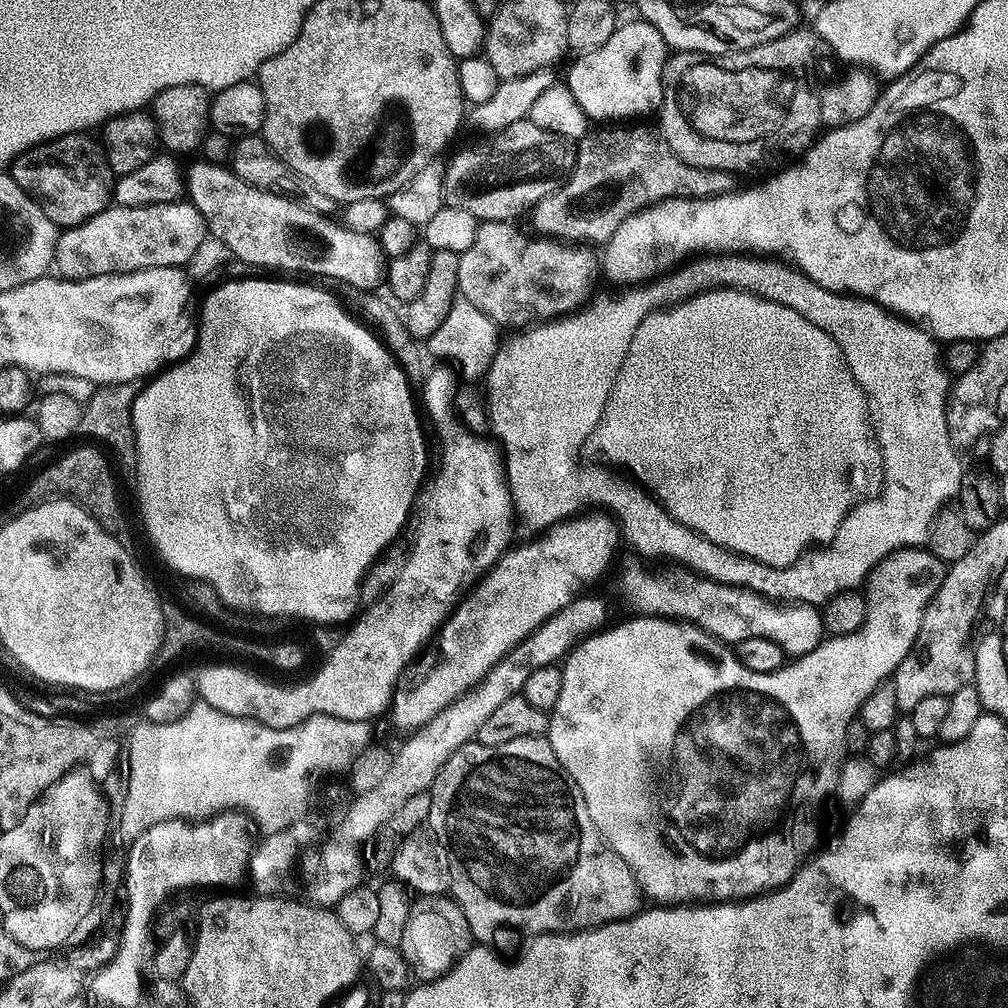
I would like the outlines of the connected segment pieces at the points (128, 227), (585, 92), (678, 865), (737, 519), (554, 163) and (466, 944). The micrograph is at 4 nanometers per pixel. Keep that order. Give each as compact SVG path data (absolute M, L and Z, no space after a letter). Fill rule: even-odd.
M177 202L175 204L147 204L146 206L138 206L131 208L130 206L109 206L103 212L94 214L94 218L90 218L86 223L79 224L73 228L63 229L56 238L56 258L55 267L60 267L59 275L66 280L89 280L95 276L116 276L120 272L137 272L138 270L146 270L147 268L178 268L187 265L189 258L194 254L198 246L202 245L206 237L206 229L202 214L198 214L198 210L194 205L187 202Z
M633 18L629 24L621 23L614 30L609 40L600 48L592 50L585 55L584 61L576 63L566 77L570 94L574 94L574 102L582 106L582 110L592 122L624 122L627 116L648 116L659 109L664 101L664 64L670 55L670 49L664 43L662 34L650 26L650 22Z
M923 547L901 549L898 552L893 552L892 555L888 556L887 559L872 572L866 582L866 588L869 588L866 592L868 598L868 614L866 622L860 627L859 631L854 634L834 636L825 639L810 654L797 656L791 662L785 663L783 667L780 667L776 672L772 673L755 673L754 670L748 670L739 660L737 653L733 651L729 645L725 644L722 640L717 640L716 637L709 634L709 632L703 632L697 624L690 624L682 620L674 620L663 616L646 616L643 614L633 615L633 620L624 620L621 624L616 625L613 623L611 626L605 627L599 632L593 632L591 636L587 636L581 644L576 645L576 647L568 653L562 664L561 694L548 717L546 739L548 745L554 750L558 762L562 762L562 766L570 774L570 778L574 778L578 790L582 790L582 798L586 798L586 810L590 810L590 818L594 818L594 826L598 826L598 830L603 834L608 845L632 867L634 878L640 883L640 891L645 897L653 896L653 898L656 899L653 901L660 906L684 906L689 902L712 902L715 900L720 902L735 902L771 892L772 889L781 888L791 880L792 875L800 869L800 865L805 863L805 861L817 851L818 845L821 843L820 807L823 806L824 799L826 799L827 796L831 797L833 793L835 793L836 783L840 777L840 766L846 759L846 745L844 742L846 730L850 726L850 722L861 715L863 703L866 702L871 692L879 687L881 683L887 681L889 677L895 673L896 668L902 662L902 658L906 658L906 654L910 654L910 650L918 638L918 626L922 626L922 614L926 610L930 598L938 590L940 580L944 577L945 571L945 565Z
M715 288L712 291L712 296L700 296L700 300L692 300L692 304L683 304L681 308L675 308L672 312L660 312L657 316L644 320L644 328L640 328L640 332L636 332L636 344L632 344L632 356L628 356L628 364L624 364L624 376L620 376L620 388L616 388L616 400L612 400L612 412L608 412L608 420L604 420L604 424L601 426L600 432L596 432L596 436L598 447L604 448L604 456L608 456L608 460L616 460L616 462L648 460L647 488L652 488L652 492L656 492L656 496L660 496L660 500L664 500L664 504L668 504L668 514L682 527L689 528L690 531L696 532L701 539L709 540L717 544L719 548L736 552L739 556L745 556L754 562L781 570L791 568L809 550L815 549L817 546L827 546L834 538L834 534L838 534L838 526L842 526L842 522L859 504L876 499L884 490L884 452L878 446L876 430L872 426L872 415L868 413L868 395L862 390L862 386L858 386L854 374L850 374L850 366L846 366L846 358L842 354L838 342L834 342L834 338L830 338L830 334L826 334L826 330L818 330L818 326L814 326L814 322L806 322L806 318L802 318L802 314L798 314L798 310L794 310L790 306L782 306L773 300L763 300L761 296L746 292L743 288Z
M519 120L514 126L506 126L491 134L484 134L473 144L460 148L444 164L444 202L457 210L467 210L480 221L506 220L515 221L515 216L527 213L536 207L542 198L550 195L568 179L568 173L576 162L575 151L569 141L550 134L550 130L542 130L542 126L534 126L532 120Z
M451 895L420 896L411 905L411 912L403 927L399 950L408 963L408 971L417 981L427 982L445 976L464 957L474 941L470 926L466 926L466 914ZM417 976L417 977L416 977Z

